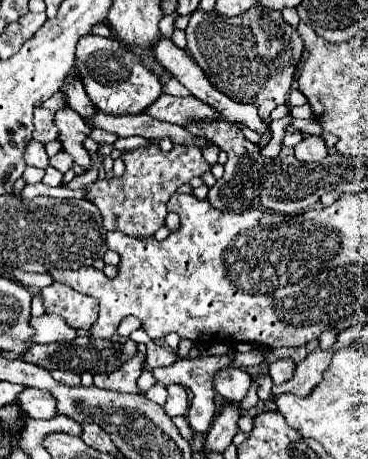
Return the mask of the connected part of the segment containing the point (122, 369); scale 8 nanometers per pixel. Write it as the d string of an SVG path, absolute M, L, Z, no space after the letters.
M136 353L132 355L132 359L128 359L128 363L122 363L116 371L94 375L94 385L100 389L112 389L120 393L140 393L136 381L144 371L144 363L146 355Z

